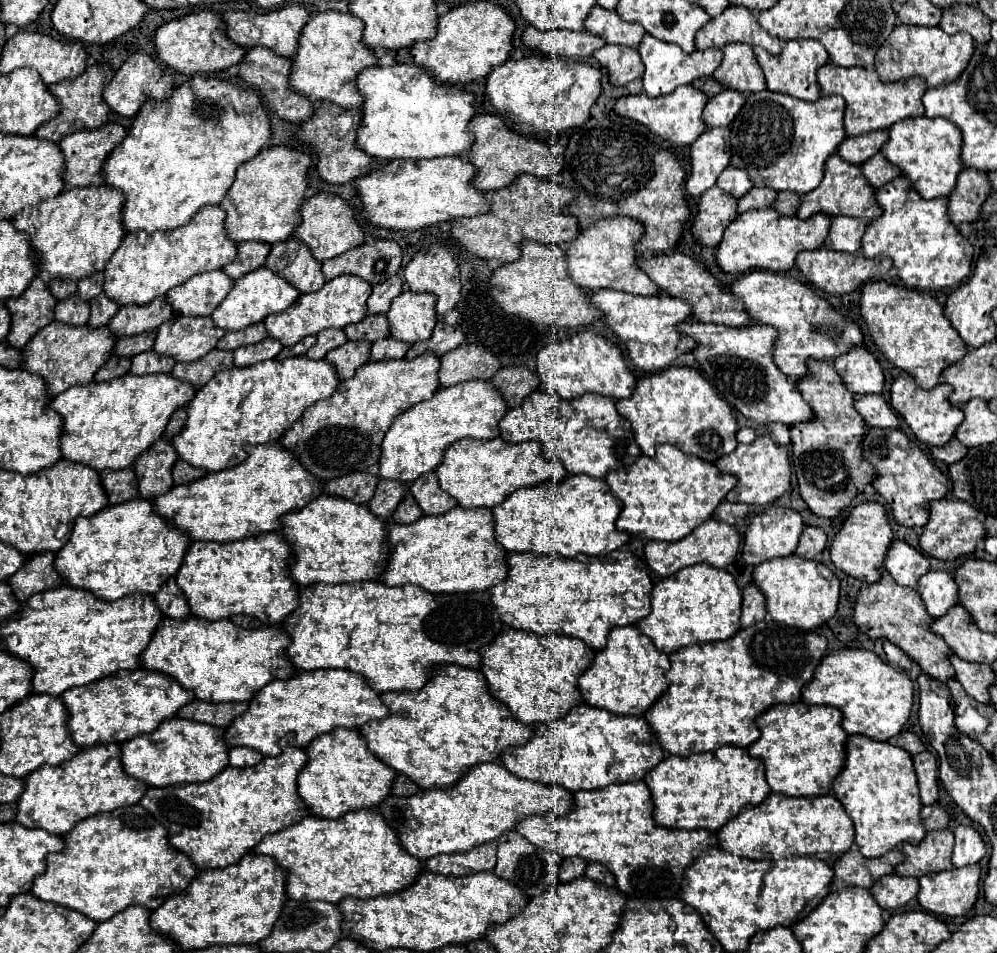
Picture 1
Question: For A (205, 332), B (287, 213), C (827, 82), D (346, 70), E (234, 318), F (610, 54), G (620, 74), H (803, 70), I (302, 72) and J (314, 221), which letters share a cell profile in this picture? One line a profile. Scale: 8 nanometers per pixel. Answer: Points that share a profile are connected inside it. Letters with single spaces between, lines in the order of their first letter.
A
B
C
D I
E
F G
H
J

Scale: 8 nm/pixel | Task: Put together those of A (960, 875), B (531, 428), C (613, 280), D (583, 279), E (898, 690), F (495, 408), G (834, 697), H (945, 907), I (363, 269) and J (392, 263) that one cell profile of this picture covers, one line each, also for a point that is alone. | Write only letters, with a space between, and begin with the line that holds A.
A H
B
C D
E G
F
I J

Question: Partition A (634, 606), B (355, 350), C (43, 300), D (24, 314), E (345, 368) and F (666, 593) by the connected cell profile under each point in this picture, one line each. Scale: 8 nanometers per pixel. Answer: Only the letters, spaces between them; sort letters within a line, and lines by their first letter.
A
B E
C D
F

